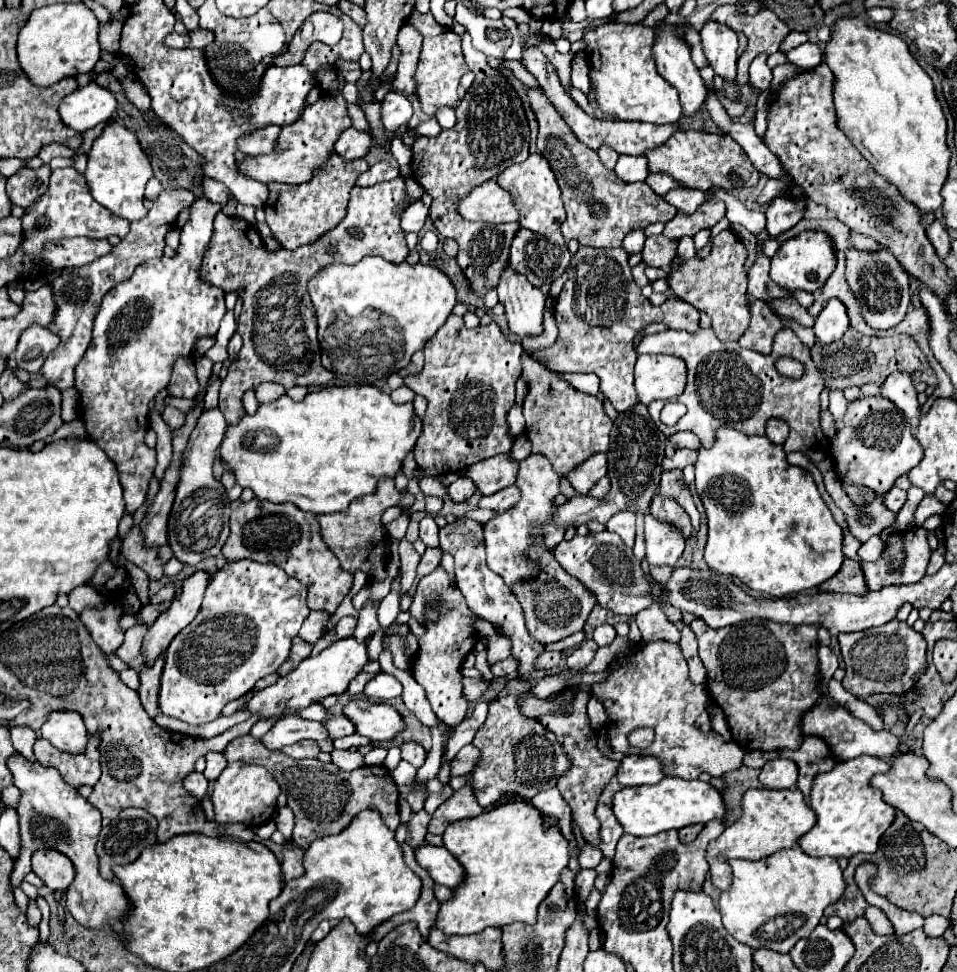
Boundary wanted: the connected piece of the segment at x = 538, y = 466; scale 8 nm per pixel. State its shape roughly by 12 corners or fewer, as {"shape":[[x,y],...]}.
{"shape":[[521,460],[521,500],[485,524],[489,568],[513,588],[537,578],[567,526],[553,520],[559,476]]}

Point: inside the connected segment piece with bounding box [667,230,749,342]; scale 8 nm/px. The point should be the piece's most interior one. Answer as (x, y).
(717, 284)

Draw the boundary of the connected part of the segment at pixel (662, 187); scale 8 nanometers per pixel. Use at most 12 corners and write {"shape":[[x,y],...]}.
{"shape":[[649,174],[647,182],[659,196],[679,186],[668,174]]}

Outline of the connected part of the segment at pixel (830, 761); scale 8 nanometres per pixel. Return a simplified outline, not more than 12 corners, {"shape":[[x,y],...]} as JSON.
{"shape":[[805,736],[797,750],[780,750],[799,768],[797,788],[807,799],[813,776],[837,764],[825,740]]}

